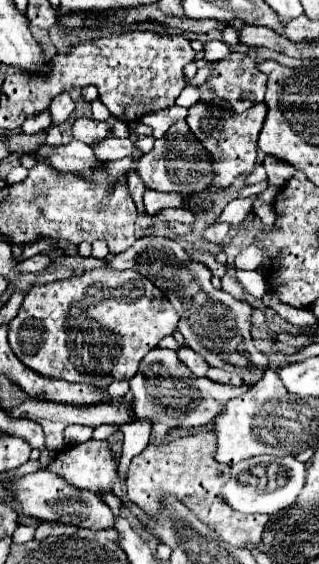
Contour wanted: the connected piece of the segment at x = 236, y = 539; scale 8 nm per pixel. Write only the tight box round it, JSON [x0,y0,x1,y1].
[126,430,268,548]

